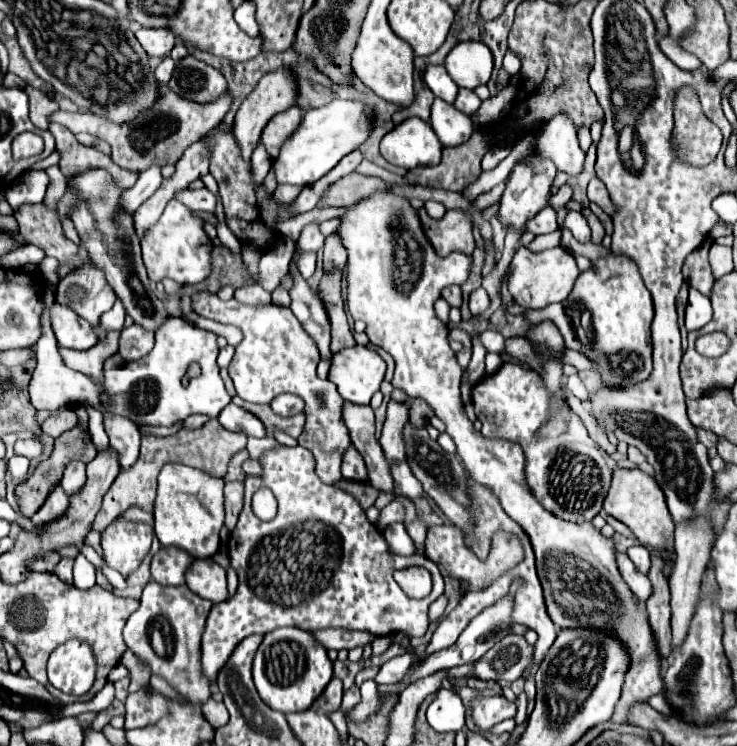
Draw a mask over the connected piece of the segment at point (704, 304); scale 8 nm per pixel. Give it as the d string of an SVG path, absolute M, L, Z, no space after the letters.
M690 288L690 298L686 306L686 330L700 330L712 318L710 298L700 294L696 288Z

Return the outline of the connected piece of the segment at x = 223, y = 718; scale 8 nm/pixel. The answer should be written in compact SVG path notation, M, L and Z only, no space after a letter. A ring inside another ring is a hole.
M210 698L206 704L204 704L204 716L206 720L212 724L212 728L220 728L228 722L228 712L226 712L226 706L222 702L216 702L214 698Z

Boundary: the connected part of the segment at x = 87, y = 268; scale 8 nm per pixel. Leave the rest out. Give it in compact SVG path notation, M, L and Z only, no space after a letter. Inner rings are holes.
M90 262L60 280L56 300L70 306L96 328L100 324L100 316L112 308L116 294L106 282L104 272Z

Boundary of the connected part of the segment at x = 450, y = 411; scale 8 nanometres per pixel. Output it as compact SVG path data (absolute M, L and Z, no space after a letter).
M386 190L376 192L376 196L360 200L352 208L348 208L336 232L348 252L348 308L350 308L352 318L366 322L366 334L370 342L374 346L384 348L394 358L396 372L394 372L392 386L406 392L410 398L422 398L436 412L436 416L446 424L446 432L456 442L458 456L462 458L462 464L468 470L468 474L474 476L474 480L478 480L480 484L490 486L494 494L500 498L500 504L506 510L506 514L512 516L512 520L516 520L524 528L524 532L530 536L530 542L536 554L538 578L544 588L546 612L550 620L560 630L562 628L592 628L592 630L612 632L612 636L618 636L618 640L628 648L630 666L624 676L622 696L612 716L614 724L628 724L630 708L638 702L646 704L650 696L664 692L662 690L664 682L662 682L662 658L658 654L658 648L654 646L656 640L648 624L646 610L640 606L640 600L628 588L628 584L624 582L618 570L614 540L606 538L598 528L592 526L592 522L582 522L582 524L564 522L564 520L558 520L554 514L546 512L532 498L532 492L524 480L522 448L506 440L486 440L482 434L474 430L472 422L468 420L464 412L464 404L460 396L462 368L456 360L456 352L448 344L448 326L442 320L438 320L438 316L434 314L434 302L440 298L440 292L444 286L462 284L468 278L472 258L460 256L460 252L452 252L446 258L438 258L420 228L416 210L408 204L406 198L394 196Z

